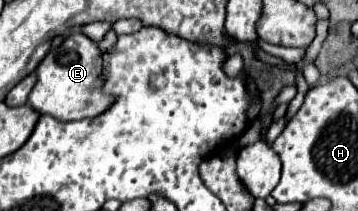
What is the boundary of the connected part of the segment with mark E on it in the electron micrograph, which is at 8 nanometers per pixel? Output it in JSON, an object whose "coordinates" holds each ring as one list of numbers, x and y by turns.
{"coordinates":[[76,30,70,36,66,36,58,48,52,48,44,56,44,60,38,64,36,86,32,88,32,92,28,96,28,106,34,108,38,114,54,116,56,120,80,120,84,116,100,114,104,108,108,108,108,104,112,104,112,98,104,96,100,92,100,50,88,36,84,36,82,32]]}

